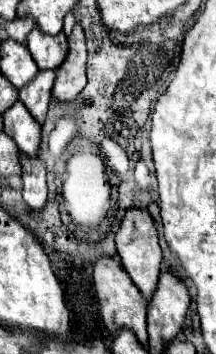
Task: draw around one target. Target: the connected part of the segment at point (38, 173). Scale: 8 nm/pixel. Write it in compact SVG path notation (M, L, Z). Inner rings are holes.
M20 155L22 163L22 181L24 181L24 201L30 209L40 211L48 203L48 187L46 187L46 165L38 157Z

